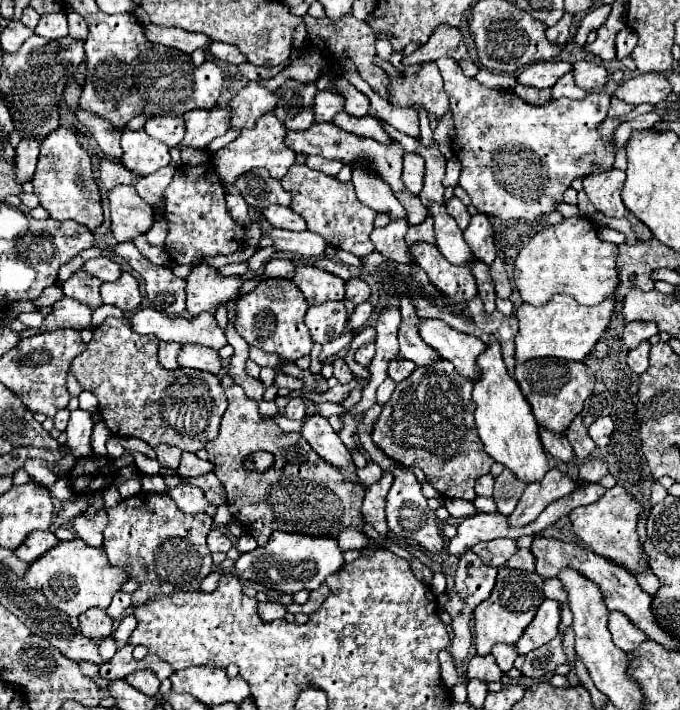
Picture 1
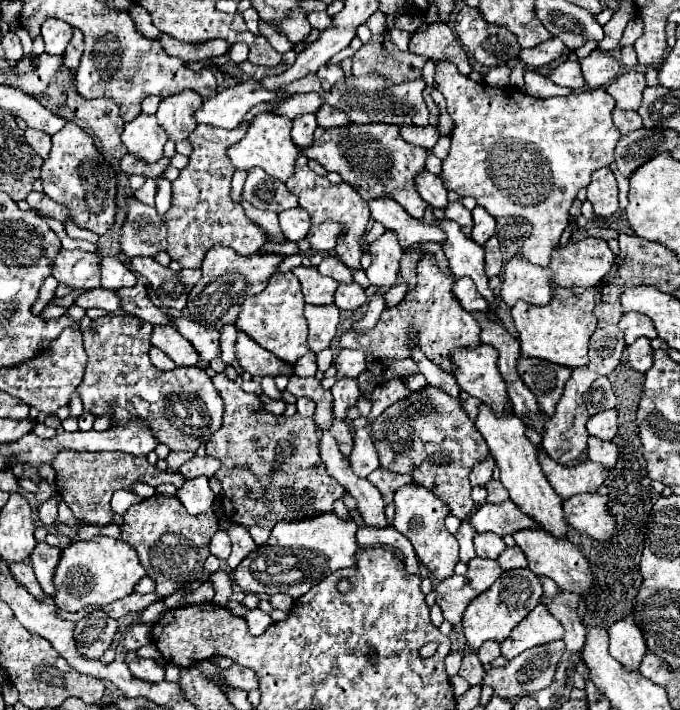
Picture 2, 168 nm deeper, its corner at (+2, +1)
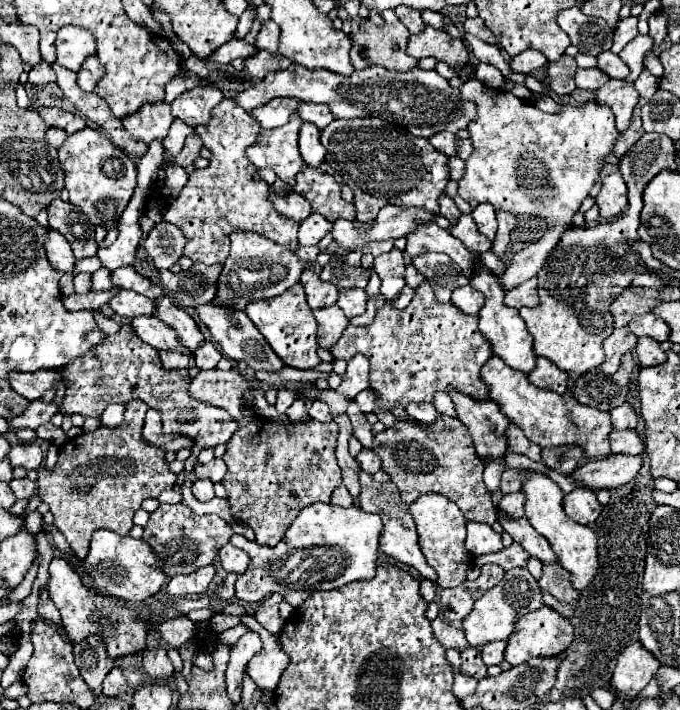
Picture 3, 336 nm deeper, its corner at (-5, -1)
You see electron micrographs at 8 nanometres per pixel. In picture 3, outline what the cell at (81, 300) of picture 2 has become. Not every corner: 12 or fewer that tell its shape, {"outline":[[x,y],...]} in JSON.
{"outline":[[121,290],[109,304],[125,318],[153,314],[155,300]]}

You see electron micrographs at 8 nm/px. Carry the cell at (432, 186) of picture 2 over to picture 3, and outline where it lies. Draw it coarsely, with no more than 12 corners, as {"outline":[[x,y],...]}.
{"outline":[[447,194],[439,198],[441,216],[447,218],[451,226],[459,220],[453,198]]}

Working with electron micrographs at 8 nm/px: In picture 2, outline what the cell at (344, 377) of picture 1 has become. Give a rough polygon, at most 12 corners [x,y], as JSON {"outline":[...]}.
{"outline":[[338,378],[330,392],[334,416],[346,410],[362,396],[354,378]]}

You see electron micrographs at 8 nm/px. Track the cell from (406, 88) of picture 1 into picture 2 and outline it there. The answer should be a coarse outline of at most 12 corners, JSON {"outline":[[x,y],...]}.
{"outline":[[388,34],[352,56],[352,74],[390,84],[422,78],[428,58],[400,52]]}

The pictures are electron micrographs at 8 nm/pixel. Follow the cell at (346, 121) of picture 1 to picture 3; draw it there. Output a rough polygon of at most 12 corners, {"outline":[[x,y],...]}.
{"outline":[[325,104],[297,106],[303,122],[315,124],[323,130],[335,120]]}

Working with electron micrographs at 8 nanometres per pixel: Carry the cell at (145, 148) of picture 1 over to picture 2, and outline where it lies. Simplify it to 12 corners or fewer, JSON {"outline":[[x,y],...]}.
{"outline":[[140,114],[122,132],[142,162],[158,162],[166,140],[156,118]]}

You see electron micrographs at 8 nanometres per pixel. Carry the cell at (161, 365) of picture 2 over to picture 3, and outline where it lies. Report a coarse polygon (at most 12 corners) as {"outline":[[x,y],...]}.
{"outline":[[161,350],[163,368],[187,368],[189,354]]}

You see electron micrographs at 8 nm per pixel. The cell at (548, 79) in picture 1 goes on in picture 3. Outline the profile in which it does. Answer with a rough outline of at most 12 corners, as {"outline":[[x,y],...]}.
{"outline":[[597,68],[577,70],[581,90],[599,90],[609,76]]}

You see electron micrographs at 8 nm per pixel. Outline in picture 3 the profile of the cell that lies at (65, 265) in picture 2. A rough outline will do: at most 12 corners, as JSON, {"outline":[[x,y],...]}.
{"outline":[[49,228],[45,240],[49,264],[71,274],[75,256],[61,232]]}

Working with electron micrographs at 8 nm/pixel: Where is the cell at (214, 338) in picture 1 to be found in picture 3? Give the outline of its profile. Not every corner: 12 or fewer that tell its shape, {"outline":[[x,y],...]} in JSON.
{"outline":[[205,342],[195,352],[195,366],[211,370],[221,360],[221,352]]}

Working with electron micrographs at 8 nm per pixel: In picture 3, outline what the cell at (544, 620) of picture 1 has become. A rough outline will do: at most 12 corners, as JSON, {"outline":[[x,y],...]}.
{"outline":[[541,606],[507,640],[511,666],[563,654],[573,626]]}

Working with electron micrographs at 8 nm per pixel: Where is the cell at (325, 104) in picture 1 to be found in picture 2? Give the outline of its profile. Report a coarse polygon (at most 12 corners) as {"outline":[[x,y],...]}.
{"outline":[[296,94],[274,112],[296,118],[316,114],[322,104],[318,94]]}

